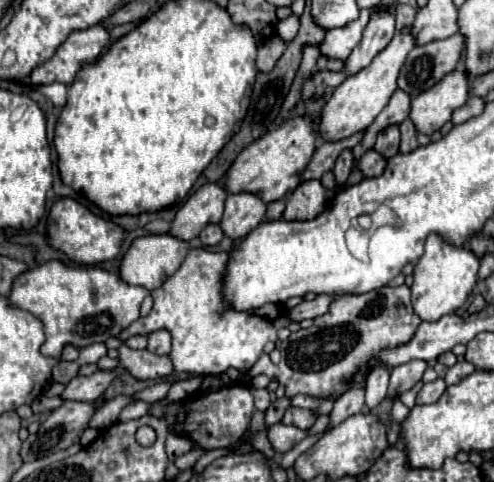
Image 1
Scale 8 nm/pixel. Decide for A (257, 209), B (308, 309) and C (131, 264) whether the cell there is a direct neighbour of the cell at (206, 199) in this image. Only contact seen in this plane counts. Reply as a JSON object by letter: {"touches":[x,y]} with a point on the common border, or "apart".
{"A":{"touches":[223,208]},"B":"apart","C":{"touches":[179,239]}}

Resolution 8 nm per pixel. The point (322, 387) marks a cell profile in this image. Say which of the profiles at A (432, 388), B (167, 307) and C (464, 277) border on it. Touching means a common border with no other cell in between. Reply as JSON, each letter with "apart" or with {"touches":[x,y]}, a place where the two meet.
{"A":"apart","B":{"touches":[256,361]},"C":{"touches":[411,304]}}

